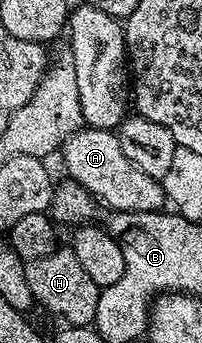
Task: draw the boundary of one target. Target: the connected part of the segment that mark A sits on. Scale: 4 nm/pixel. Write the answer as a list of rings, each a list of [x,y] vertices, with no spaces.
[[[82,127],[65,140],[65,169],[72,180],[78,181],[88,193],[92,193],[98,202],[106,205],[106,210],[118,213],[156,213],[167,205],[165,186],[158,178],[147,175],[147,171],[139,171],[127,155],[123,155],[123,147],[119,143],[116,132],[112,129],[90,129]]]

